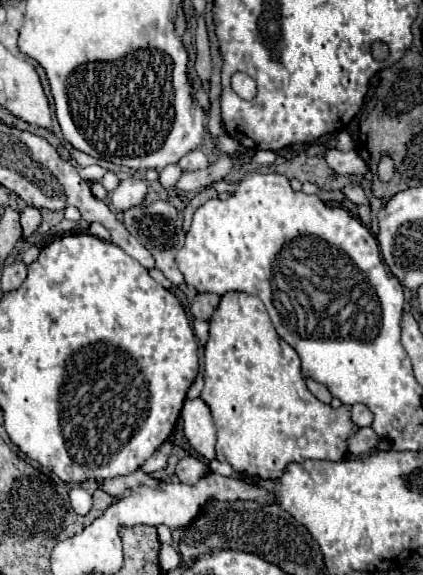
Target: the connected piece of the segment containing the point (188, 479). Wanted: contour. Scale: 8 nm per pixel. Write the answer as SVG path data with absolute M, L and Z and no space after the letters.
M183 457L175 467L175 475L182 483L197 483L197 479L201 479L205 473L207 473L205 463L201 463L195 457Z

